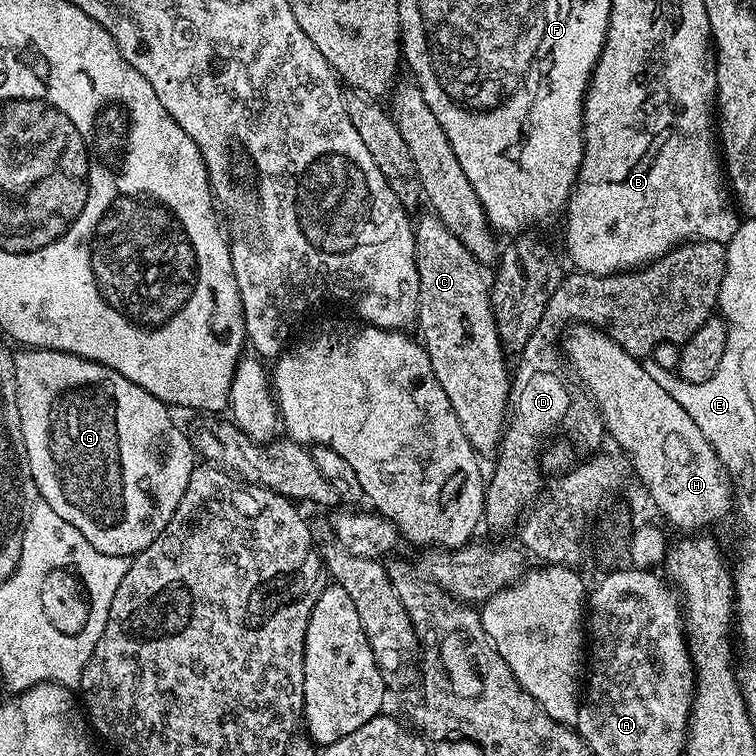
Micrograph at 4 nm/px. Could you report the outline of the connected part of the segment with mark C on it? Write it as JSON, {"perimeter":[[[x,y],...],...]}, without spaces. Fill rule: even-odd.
{"perimeter":[[[428,214],[421,224],[417,223],[414,228],[416,234],[416,269],[418,270],[418,278],[420,279],[420,301],[418,302],[418,310],[416,311],[416,324],[420,333],[419,339],[422,341],[424,349],[428,351],[430,358],[430,366],[434,370],[434,374],[438,378],[438,382],[442,386],[442,390],[446,390],[446,394],[450,398],[450,406],[454,410],[454,414],[458,418],[458,422],[462,422],[462,430],[466,434],[466,438],[472,444],[472,449],[477,454],[484,452],[495,453],[500,447],[501,435],[505,429],[505,412],[508,406],[508,391],[510,383],[510,364],[504,361],[505,345],[501,341],[500,331],[496,328],[495,314],[492,313],[491,302],[489,300],[489,281],[484,281],[482,265],[479,260],[473,258],[470,250],[466,250],[466,246],[462,246],[462,242],[450,231],[449,228],[435,215]]]}

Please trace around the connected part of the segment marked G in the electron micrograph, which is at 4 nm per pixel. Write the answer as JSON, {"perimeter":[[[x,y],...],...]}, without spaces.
{"perimeter":[[[50,348],[20,350],[15,353],[14,359],[16,362],[18,418],[22,426],[24,445],[28,451],[30,474],[34,474],[39,499],[48,504],[50,510],[54,510],[54,514],[58,514],[58,518],[66,518],[66,522],[70,522],[70,526],[74,526],[74,530],[78,530],[78,534],[82,534],[82,538],[86,538],[86,542],[90,542],[90,546],[94,546],[94,550],[98,550],[102,554],[131,558],[137,552],[146,550],[146,546],[150,546],[150,542],[154,542],[154,538],[158,538],[158,534],[162,534],[162,530],[166,526],[166,522],[170,522],[174,510],[178,510],[178,502],[182,502],[182,494],[186,494],[186,482],[190,482],[192,469],[197,467],[198,456],[192,447],[189,433],[185,429],[183,432],[172,421],[172,416],[168,413],[171,411],[161,400],[154,398],[154,394],[142,390],[142,386],[130,382],[122,374],[118,374],[98,362],[75,356],[69,352],[53,352]]]}

